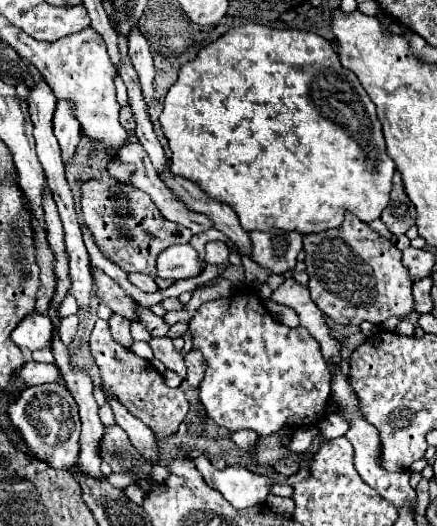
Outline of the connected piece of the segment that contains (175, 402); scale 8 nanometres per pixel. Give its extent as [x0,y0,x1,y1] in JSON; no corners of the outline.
[89,319,189,439]

